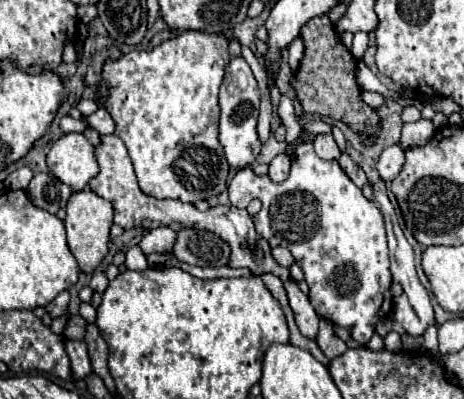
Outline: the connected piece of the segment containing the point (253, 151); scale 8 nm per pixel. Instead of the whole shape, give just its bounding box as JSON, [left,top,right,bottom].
[220,56,262,168]

